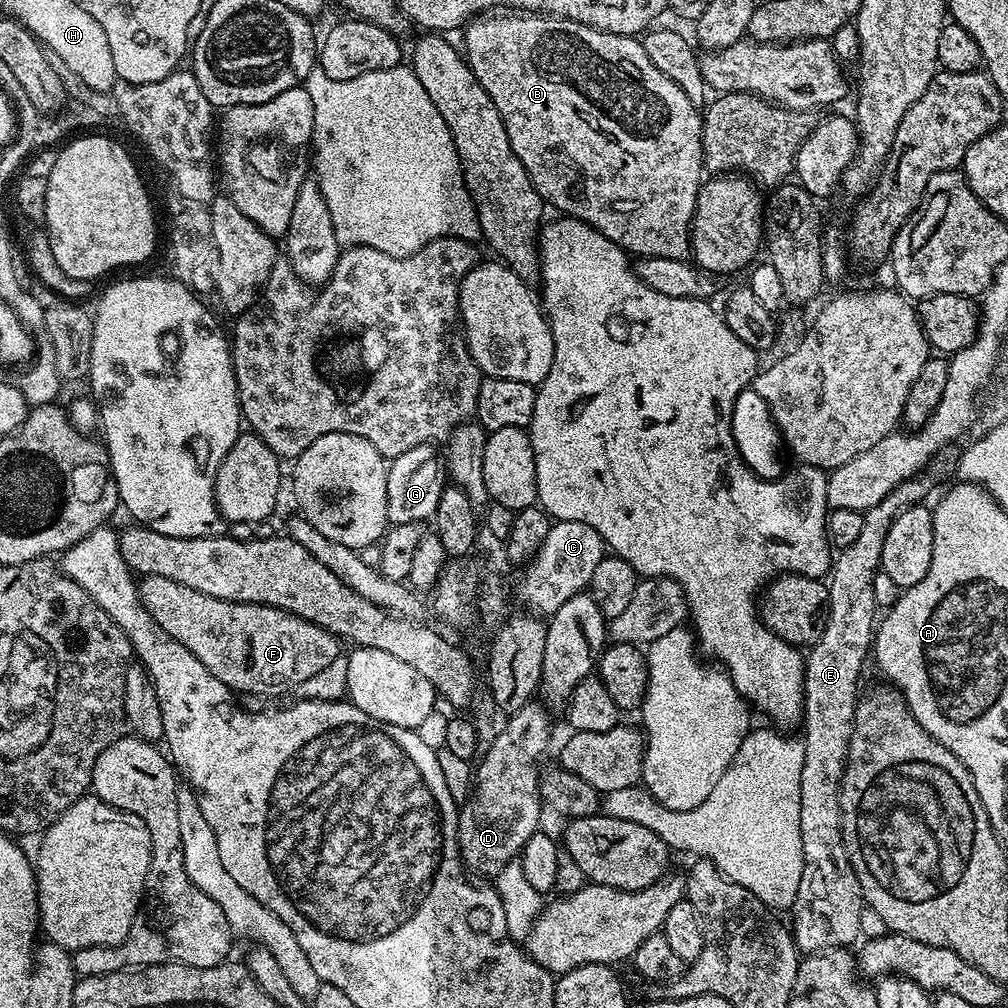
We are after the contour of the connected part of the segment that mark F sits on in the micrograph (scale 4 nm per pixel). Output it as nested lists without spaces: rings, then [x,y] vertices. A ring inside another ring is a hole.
[[[158,575],[143,577],[137,588],[140,601],[146,606],[151,617],[158,622],[158,626],[162,626],[166,634],[170,634],[175,641],[186,646],[219,681],[238,694],[244,692],[243,695],[246,696],[267,698],[286,692],[291,693],[298,684],[315,676],[342,654],[339,637],[316,623],[288,611],[282,611],[278,607],[256,603],[234,603],[226,599],[213,598],[191,589],[190,586]]]

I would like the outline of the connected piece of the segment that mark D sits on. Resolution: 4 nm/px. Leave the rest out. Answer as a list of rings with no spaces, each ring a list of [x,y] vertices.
[[[530,702],[522,710],[511,713],[503,721],[492,743],[483,749],[484,761],[474,768],[474,783],[471,785],[467,800],[458,808],[458,830],[456,841],[460,847],[460,858],[469,873],[477,872],[480,878],[495,878],[502,869],[509,867],[519,857],[526,842],[541,827],[540,777],[538,765],[540,755],[548,748],[548,712],[540,702]]]

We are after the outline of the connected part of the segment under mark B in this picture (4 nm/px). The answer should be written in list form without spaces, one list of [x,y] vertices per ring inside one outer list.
[[[492,14],[487,18],[476,18],[463,29],[462,35],[464,35],[464,48],[462,44],[463,55],[466,57],[468,65],[472,67],[472,72],[478,78],[478,82],[490,94],[494,106],[498,106],[498,114],[502,118],[502,122],[506,126],[506,134],[510,138],[510,146],[514,150],[514,154],[518,154],[518,162],[522,162],[522,166],[526,166],[526,174],[530,174],[530,182],[536,187],[536,192],[541,200],[547,202],[549,205],[556,204],[557,210],[560,211],[557,213],[563,214],[568,218],[579,218],[592,228],[597,228],[603,236],[613,240],[625,252],[629,254],[635,254],[637,252],[635,254],[637,257],[661,256],[662,258],[683,260],[689,255],[692,246],[692,219],[696,213],[696,199],[700,193],[702,177],[706,172],[704,166],[704,147],[702,146],[702,130],[704,129],[702,112],[697,105],[690,102],[690,98],[686,98],[686,94],[682,94],[682,90],[673,80],[666,78],[666,74],[662,74],[662,70],[658,70],[658,66],[654,66],[654,62],[650,62],[643,43],[637,37],[610,34],[609,32],[603,32],[602,30],[591,28],[578,22],[557,20],[551,16],[538,16],[535,14]]]

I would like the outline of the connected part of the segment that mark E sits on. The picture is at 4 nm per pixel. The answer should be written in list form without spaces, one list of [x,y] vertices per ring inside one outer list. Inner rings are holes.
[[[937,458],[928,465],[926,474],[913,476],[912,479],[902,482],[898,486],[894,486],[894,490],[890,490],[890,494],[886,494],[886,498],[882,498],[882,502],[878,502],[878,506],[868,509],[864,513],[864,521],[862,522],[862,531],[858,534],[858,539],[845,548],[839,549],[835,553],[832,561],[831,569],[826,577],[828,586],[828,621],[826,622],[826,630],[822,630],[822,638],[817,644],[811,645],[810,651],[807,653],[804,662],[804,715],[802,717],[802,739],[804,741],[804,761],[802,762],[802,782],[800,783],[800,833],[802,834],[802,858],[804,865],[802,866],[802,878],[798,882],[798,894],[794,898],[790,915],[792,915],[792,924],[790,923],[790,931],[792,933],[792,941],[796,943],[796,951],[801,954],[809,952],[824,952],[827,948],[848,948],[856,939],[859,941],[860,927],[864,924],[864,912],[866,916],[866,905],[864,895],[860,889],[858,878],[852,869],[852,863],[848,857],[846,850],[846,842],[842,834],[842,806],[840,805],[840,783],[844,777],[844,767],[848,761],[848,743],[850,742],[850,734],[852,726],[856,722],[856,705],[858,703],[858,695],[856,696],[856,687],[860,684],[860,671],[864,668],[864,659],[869,659],[874,643],[874,633],[878,627],[878,609],[874,602],[874,578],[877,572],[880,571],[880,559],[882,558],[882,546],[886,542],[886,534],[890,534],[890,526],[894,526],[894,518],[900,512],[905,512],[907,508],[913,508],[915,504],[921,503],[925,498],[924,495],[932,488],[932,480],[940,480],[947,472],[951,473],[954,468],[953,461],[945,458]]]

